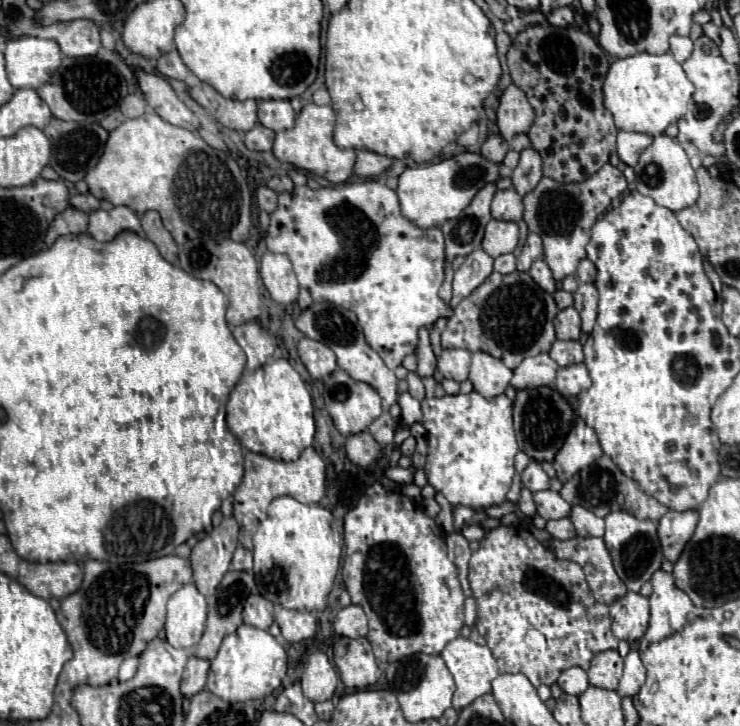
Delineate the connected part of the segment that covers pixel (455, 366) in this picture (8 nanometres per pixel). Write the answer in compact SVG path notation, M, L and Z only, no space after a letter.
M447 348L441 352L437 368L443 374L443 378L453 378L457 382L467 380L469 374L469 362L471 362L471 352L465 348Z

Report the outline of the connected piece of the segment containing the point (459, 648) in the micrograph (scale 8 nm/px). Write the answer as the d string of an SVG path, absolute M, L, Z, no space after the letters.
M463 636L451 640L445 646L445 650L441 652L441 658L445 660L449 672L455 678L455 686L457 686L457 690L453 694L453 708L455 710L461 710L463 706L471 704L475 698L489 694L491 692L491 682L495 680L495 676L499 676L497 660L493 658L491 650L487 646L481 646L481 644L471 642L469 638L463 638Z

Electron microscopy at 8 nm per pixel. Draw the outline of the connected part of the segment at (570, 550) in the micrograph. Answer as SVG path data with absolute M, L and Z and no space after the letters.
M577 536L573 540L553 540L551 546L561 560L577 562L583 568L595 600L611 604L615 596L623 596L623 592L627 592L623 580L619 580L613 570L611 556L601 538Z

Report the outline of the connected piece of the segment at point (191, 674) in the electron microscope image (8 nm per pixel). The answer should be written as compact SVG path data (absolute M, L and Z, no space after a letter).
M191 656L187 666L185 666L185 672L183 672L181 694L185 698L193 698L195 694L203 692L205 690L205 682L207 682L207 674L209 674L209 662Z

